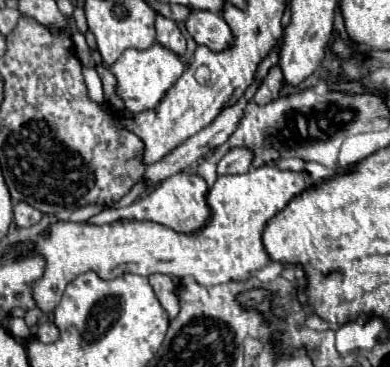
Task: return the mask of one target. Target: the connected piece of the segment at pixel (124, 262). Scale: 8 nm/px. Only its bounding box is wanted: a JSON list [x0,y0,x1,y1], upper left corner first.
[27,164,315,314]

